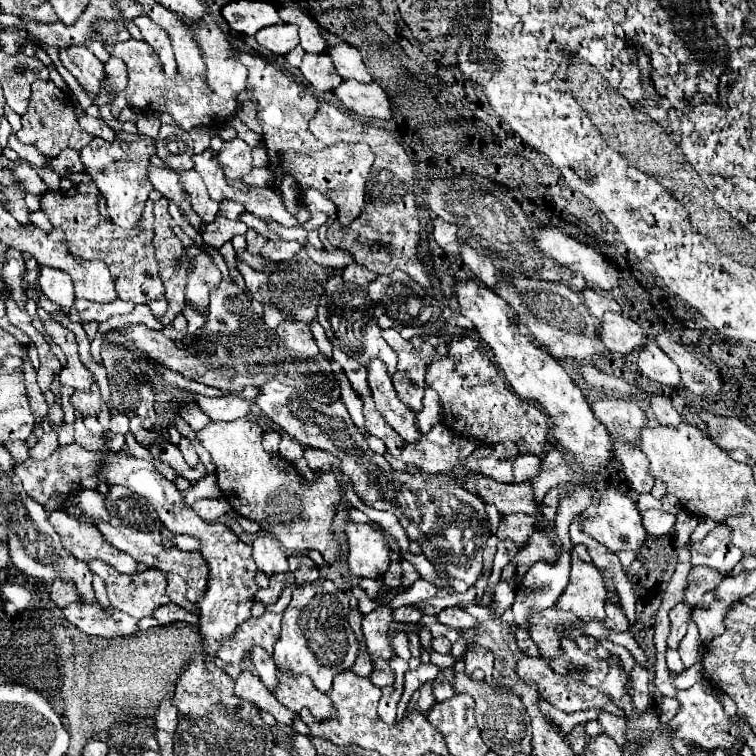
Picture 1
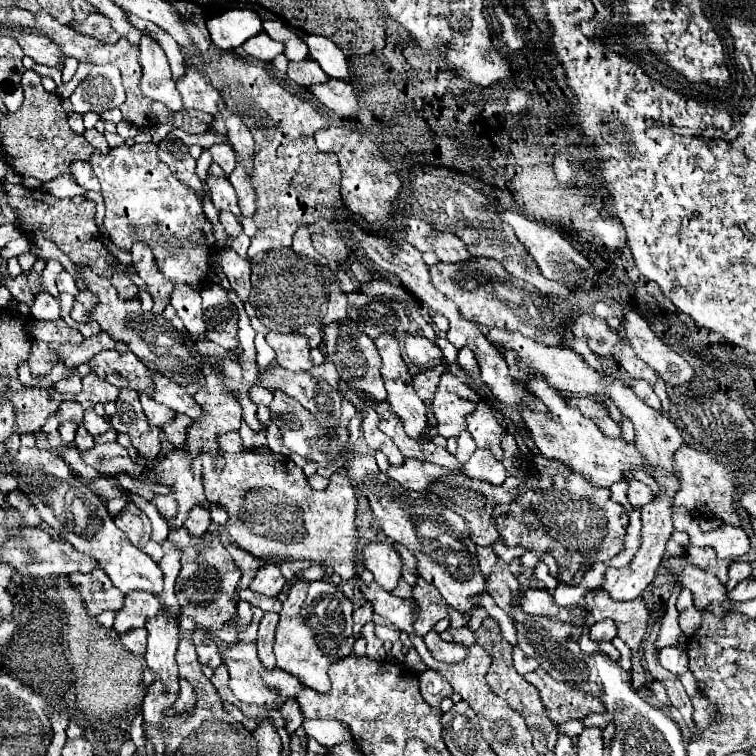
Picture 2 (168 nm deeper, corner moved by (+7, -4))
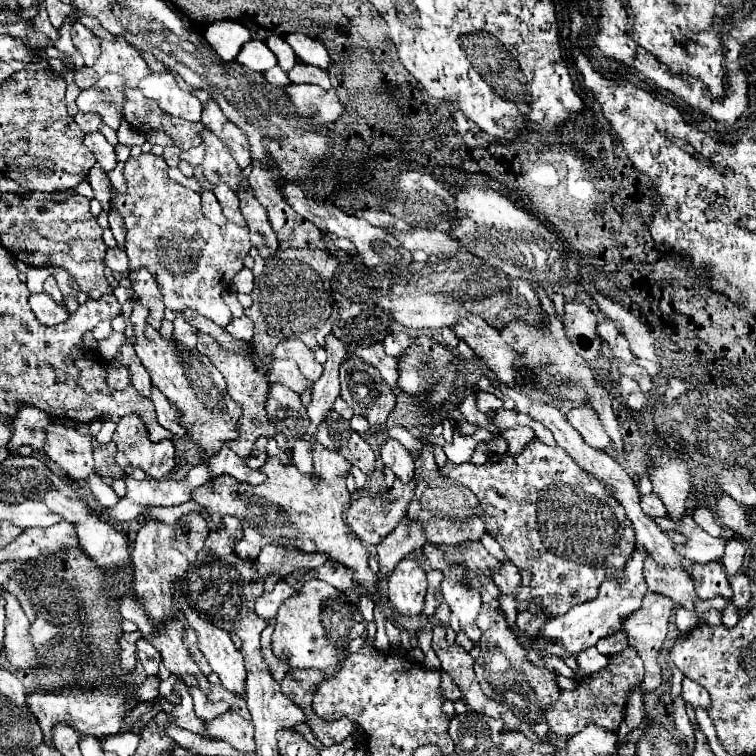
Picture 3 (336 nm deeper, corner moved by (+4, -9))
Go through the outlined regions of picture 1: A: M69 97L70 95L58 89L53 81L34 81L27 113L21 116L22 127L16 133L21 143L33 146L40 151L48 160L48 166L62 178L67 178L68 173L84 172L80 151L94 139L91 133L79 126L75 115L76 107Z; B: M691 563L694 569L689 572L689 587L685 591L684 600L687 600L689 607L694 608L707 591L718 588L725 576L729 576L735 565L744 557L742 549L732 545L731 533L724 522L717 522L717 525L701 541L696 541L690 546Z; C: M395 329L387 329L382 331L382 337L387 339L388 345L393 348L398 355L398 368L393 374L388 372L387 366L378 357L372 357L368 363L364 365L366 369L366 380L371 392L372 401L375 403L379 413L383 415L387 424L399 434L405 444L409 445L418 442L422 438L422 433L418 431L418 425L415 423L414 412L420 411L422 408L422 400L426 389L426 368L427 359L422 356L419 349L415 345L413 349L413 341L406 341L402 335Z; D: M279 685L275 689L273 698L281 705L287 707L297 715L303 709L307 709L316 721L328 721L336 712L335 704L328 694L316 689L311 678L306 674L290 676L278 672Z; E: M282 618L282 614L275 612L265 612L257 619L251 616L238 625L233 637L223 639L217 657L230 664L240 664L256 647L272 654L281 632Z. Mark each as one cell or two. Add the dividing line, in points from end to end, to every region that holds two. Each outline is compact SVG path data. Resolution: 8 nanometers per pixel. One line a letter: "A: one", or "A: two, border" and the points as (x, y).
A: two, border (79, 152), (72, 148), (65, 148), (55, 156), (47, 159)
B: two, border (694, 566), (711, 566), (725, 575)
C: two, border (392, 374), (390, 378), (395, 394), (413, 412)
D: one
E: one

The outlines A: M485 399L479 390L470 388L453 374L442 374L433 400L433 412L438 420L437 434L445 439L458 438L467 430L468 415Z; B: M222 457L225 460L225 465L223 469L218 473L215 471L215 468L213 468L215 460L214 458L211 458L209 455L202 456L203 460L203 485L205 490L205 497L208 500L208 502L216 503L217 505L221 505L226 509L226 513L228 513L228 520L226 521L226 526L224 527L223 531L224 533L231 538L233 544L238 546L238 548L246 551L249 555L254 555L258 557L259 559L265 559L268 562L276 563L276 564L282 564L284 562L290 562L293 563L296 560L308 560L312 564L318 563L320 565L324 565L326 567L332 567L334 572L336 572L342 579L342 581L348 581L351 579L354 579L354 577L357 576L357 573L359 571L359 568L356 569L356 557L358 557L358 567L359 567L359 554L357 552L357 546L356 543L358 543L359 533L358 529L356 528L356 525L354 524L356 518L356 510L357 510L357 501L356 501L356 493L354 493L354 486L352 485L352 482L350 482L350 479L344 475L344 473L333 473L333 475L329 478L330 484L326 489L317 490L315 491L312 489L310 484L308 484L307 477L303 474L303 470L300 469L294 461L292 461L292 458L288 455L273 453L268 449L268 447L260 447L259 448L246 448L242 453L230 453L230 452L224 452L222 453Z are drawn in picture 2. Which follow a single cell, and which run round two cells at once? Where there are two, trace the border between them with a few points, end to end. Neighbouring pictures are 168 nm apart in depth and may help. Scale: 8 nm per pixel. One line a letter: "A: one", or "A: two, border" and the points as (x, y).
A: one
B: one

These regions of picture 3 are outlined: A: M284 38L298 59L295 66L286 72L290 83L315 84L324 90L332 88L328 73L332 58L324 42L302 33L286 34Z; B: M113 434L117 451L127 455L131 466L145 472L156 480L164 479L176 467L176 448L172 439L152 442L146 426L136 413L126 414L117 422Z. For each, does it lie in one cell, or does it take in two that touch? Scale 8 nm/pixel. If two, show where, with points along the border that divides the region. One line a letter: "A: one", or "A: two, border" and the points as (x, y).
A: two, border (298, 61), (311, 63), (327, 71)
B: one

